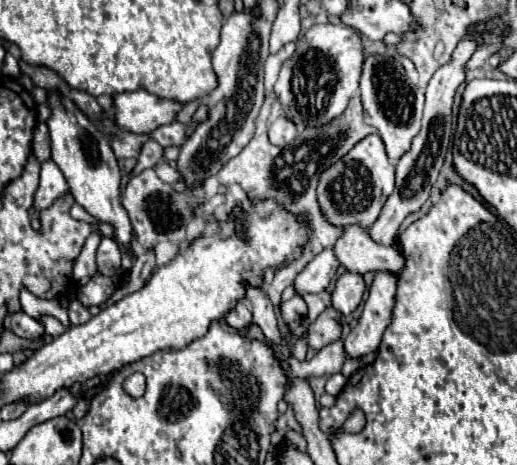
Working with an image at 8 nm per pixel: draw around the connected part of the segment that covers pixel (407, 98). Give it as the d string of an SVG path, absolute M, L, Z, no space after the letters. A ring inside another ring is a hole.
M369 56L363 64L363 76L361 76L361 100L365 108L365 122L373 128L377 128L379 136L385 142L387 156L393 164L409 152L413 138L421 130L421 118L423 118L423 104L425 104L425 92L417 88L415 84L407 82L405 70L399 62L395 62L391 56Z

